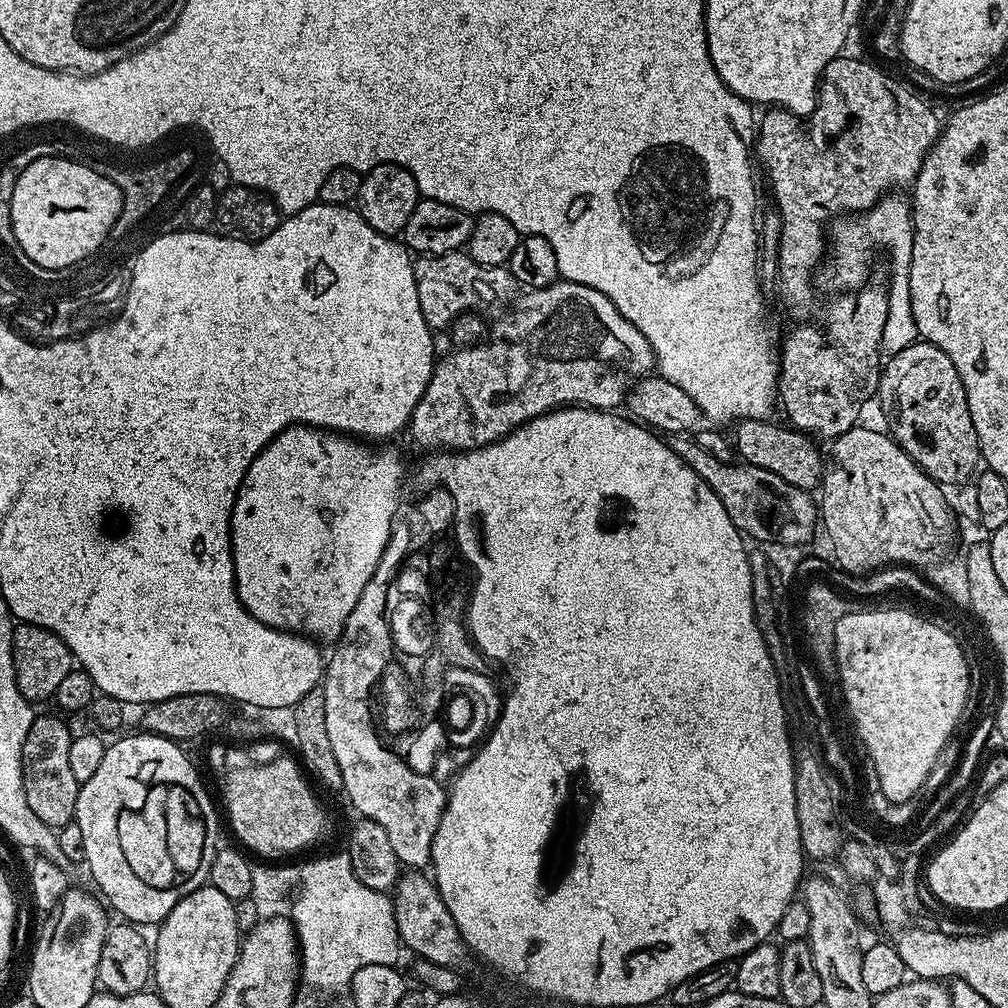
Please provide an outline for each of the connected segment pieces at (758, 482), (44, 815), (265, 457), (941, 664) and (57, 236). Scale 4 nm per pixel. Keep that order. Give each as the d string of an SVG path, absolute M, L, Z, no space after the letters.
M674 432L667 437L670 450L718 494L718 502L726 506L726 514L730 514L730 522L745 537L753 536L756 540L768 540L777 536L784 544L804 544L812 536L812 531L818 528L818 508L807 491L774 474L770 470L762 470L753 464L733 462L723 464L713 455L708 454L696 444L691 435Z
M37 715L33 719L30 731L26 733L26 742L22 746L22 774L24 775L26 802L30 802L30 810L34 810L34 814L38 814L38 818L42 818L42 822L46 822L46 826L59 830L76 819L76 803L81 784L77 782L74 773L70 771L70 742L74 735L73 729L68 729L59 720L61 717L56 716Z
M293 424L276 435L254 458L254 462L250 462L250 470L246 470L240 489L236 491L232 511L232 561L238 598L244 609L254 618L258 618L258 622L271 628L279 628L282 632L295 632L316 642L336 642L343 634L346 618L350 618L358 598L362 598L362 590L366 590L366 582L370 582L383 551L386 550L387 540L397 519L396 511L400 508L400 479L404 476L404 464L400 461L399 454L388 447L392 446L373 446L339 432L329 432L327 428Z
M872 608L869 612L851 610L845 614L839 627L839 656L852 723L859 726L872 749L884 781L881 792L890 802L911 801L927 782L932 768L937 767L940 751L953 739L952 731L964 715L970 676L963 650L945 625L935 619L927 620L904 608Z
M66 157L30 162L14 182L10 218L16 244L43 268L74 266L99 252L122 210L122 194L110 178Z

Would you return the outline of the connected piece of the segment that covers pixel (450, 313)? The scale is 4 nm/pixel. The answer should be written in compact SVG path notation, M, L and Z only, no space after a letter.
M464 250L441 256L420 256L414 267L418 306L422 306L422 318L426 318L433 330L447 329L463 312L483 313L484 308L496 308L507 300L515 301L518 296L518 285L507 267L479 264Z

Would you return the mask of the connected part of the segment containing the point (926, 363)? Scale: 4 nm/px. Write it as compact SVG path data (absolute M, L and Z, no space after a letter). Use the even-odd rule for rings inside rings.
M917 342L906 346L906 350L891 353L880 374L878 400L888 411L887 427L892 439L929 478L941 486L957 486L969 483L977 475L976 463L979 465L982 457L978 434L970 418L970 406L966 402L966 390L962 386L962 378L958 378L958 370L954 370L954 362L950 362L938 346Z

